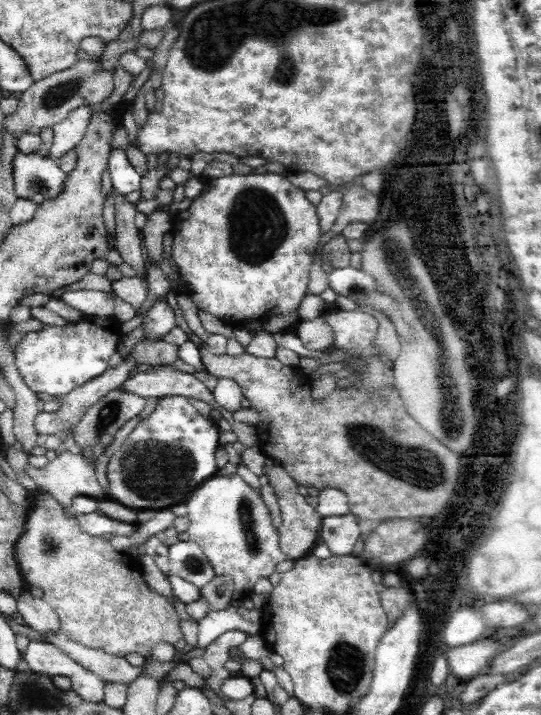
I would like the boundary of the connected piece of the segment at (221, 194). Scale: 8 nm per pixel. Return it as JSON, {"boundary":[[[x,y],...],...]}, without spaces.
{"boundary":[[[277,173],[246,175],[234,174],[207,180],[208,190],[202,196],[194,199],[190,207],[183,210],[180,224],[172,224],[169,233],[172,235],[173,262],[178,266],[180,280],[182,280],[187,295],[192,298],[199,310],[204,310],[212,316],[222,318],[224,323],[242,322],[242,320],[269,320],[272,316],[286,316],[290,312],[298,312],[300,302],[308,290],[308,273],[310,264],[314,260],[318,240],[320,240],[320,219],[316,214],[316,206],[307,200],[307,194],[300,187],[296,187],[285,175]]]}

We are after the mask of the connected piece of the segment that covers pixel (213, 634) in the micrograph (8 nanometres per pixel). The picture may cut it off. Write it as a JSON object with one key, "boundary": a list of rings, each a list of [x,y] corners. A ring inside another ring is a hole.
{"boundary":[[[234,591],[230,606],[226,610],[214,611],[210,609],[206,617],[199,620],[196,648],[205,648],[211,642],[214,642],[220,634],[228,630],[241,630],[249,635],[262,634],[262,623],[252,623],[246,621],[238,613],[238,608],[242,605],[242,599],[238,598],[238,593]]]}

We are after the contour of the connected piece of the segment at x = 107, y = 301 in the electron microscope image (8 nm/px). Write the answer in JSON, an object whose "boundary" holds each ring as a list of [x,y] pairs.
{"boundary":[[[96,290],[67,291],[61,300],[84,315],[113,317],[115,305],[109,295]]]}

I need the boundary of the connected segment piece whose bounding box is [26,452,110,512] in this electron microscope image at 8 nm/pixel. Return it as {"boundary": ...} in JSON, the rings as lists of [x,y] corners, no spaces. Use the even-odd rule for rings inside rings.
{"boundary":[[[64,452],[49,461],[44,468],[26,464],[26,471],[41,492],[50,493],[65,512],[70,512],[72,500],[76,496],[110,499],[110,494],[98,483],[94,467],[88,464],[82,454]]]}

